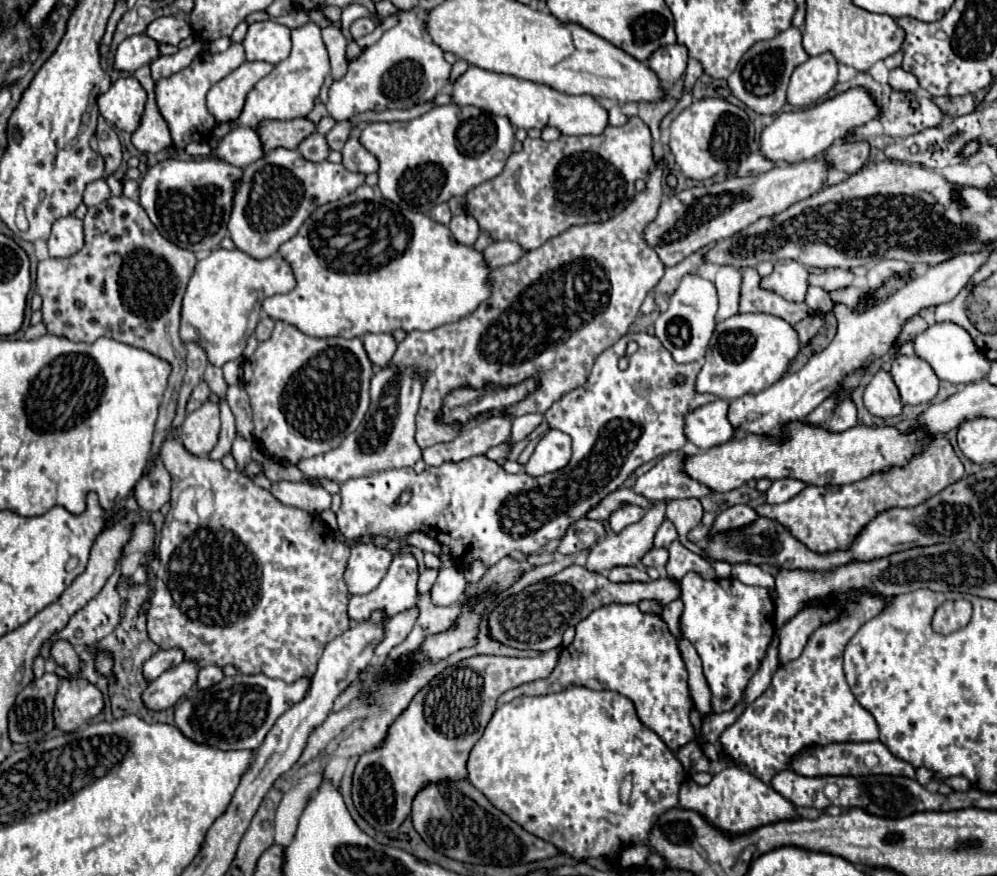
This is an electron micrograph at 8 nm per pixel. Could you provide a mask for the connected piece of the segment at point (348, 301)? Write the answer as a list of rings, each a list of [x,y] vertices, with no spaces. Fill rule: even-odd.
[[[366,183],[360,185],[354,193],[346,195],[344,199],[334,201],[334,203],[326,203],[320,209],[316,209],[316,213],[312,213],[308,217],[308,221],[304,221],[300,231],[292,239],[288,239],[284,245],[280,245],[278,253],[292,265],[292,271],[294,271],[298,283],[290,293],[272,295],[272,297],[264,299],[264,311],[274,321],[278,321],[278,319],[286,321],[286,323],[298,327],[302,333],[306,333],[310,337],[336,337],[338,335],[338,337],[354,339],[354,337],[364,337],[366,333],[394,333],[396,329],[402,329],[406,333],[416,331],[416,329],[418,331],[432,331],[440,325],[456,323],[462,317],[468,317],[468,313],[474,313],[478,309],[478,305],[492,295],[492,279],[490,279],[492,269],[490,269],[490,265],[488,265],[482,251],[476,251],[474,247],[468,247],[468,245],[460,245],[446,225],[432,221],[424,213],[410,211],[410,209],[400,209],[396,203],[384,199],[380,195],[380,191],[376,191],[374,187],[368,187]]]

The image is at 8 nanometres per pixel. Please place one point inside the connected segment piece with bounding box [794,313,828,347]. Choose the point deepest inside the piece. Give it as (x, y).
(808, 328)

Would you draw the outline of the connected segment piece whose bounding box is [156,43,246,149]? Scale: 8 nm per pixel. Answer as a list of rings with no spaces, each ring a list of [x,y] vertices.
[[[232,43],[224,53],[202,53],[192,61],[192,65],[188,65],[180,73],[174,73],[172,77],[158,81],[156,105],[160,109],[160,115],[168,123],[174,147],[184,149],[192,141],[208,141],[212,137],[212,129],[216,127],[216,119],[206,109],[206,93],[214,83],[218,83],[222,77],[232,73],[244,61],[246,59],[244,59],[242,43]]]

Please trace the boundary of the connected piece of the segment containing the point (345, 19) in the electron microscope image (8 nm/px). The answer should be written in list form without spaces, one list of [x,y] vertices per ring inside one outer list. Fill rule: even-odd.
[[[352,3],[352,5],[344,7],[344,11],[342,11],[342,17],[340,17],[340,31],[342,31],[342,33],[350,33],[350,25],[352,25],[356,19],[360,19],[360,17],[370,17],[370,19],[374,19],[376,23],[380,23],[374,15],[368,13],[368,9],[364,9],[364,7],[358,5],[358,3]]]

